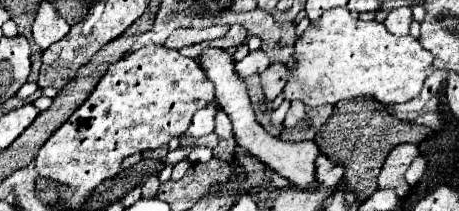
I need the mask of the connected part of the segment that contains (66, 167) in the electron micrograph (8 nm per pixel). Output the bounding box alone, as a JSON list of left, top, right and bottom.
[36,46,214,190]

